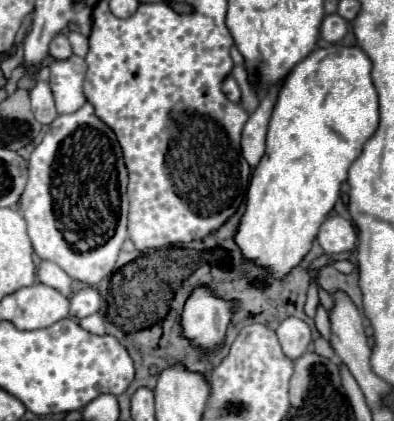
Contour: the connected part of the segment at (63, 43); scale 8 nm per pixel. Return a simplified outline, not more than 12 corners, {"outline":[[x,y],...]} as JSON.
{"outline":[[58,34],[50,44],[54,60],[68,60],[72,56],[66,34]]}

